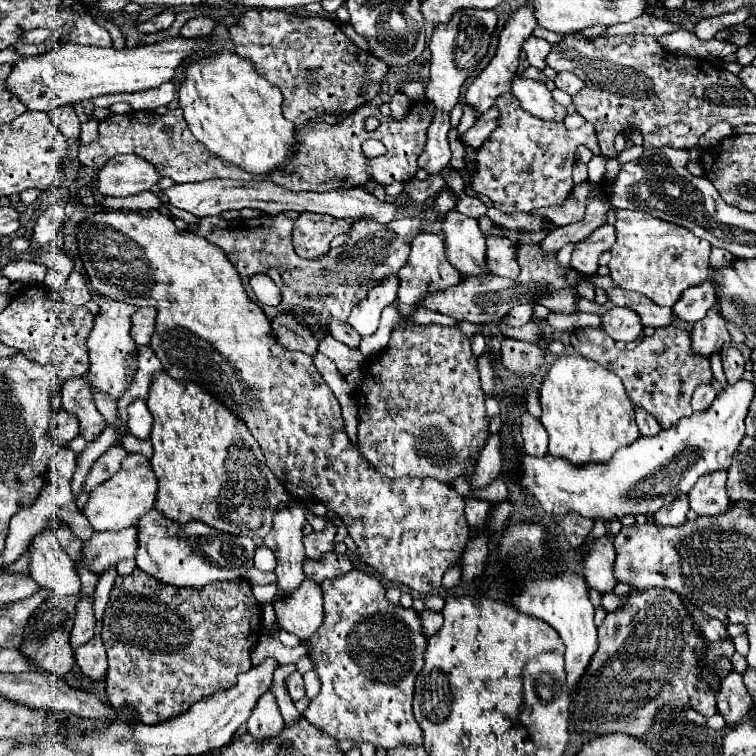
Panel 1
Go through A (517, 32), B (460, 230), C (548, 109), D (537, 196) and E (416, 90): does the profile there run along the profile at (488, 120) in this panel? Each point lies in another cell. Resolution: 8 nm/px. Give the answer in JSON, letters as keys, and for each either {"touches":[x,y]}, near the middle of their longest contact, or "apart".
{"A":{"touches":[486,110]},"B":"apart","C":"apart","D":{"touches":[492,130]},"E":"apart"}

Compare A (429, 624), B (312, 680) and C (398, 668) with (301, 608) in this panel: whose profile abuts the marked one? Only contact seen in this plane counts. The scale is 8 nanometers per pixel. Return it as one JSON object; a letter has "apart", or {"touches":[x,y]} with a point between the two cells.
{"A":"apart","B":"apart","C":{"touches":[322,614]}}

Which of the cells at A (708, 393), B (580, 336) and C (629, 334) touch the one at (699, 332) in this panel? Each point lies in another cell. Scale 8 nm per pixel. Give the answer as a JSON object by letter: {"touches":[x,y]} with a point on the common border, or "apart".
{"A":"apart","B":{"touches":[693,347]},"C":"apart"}

